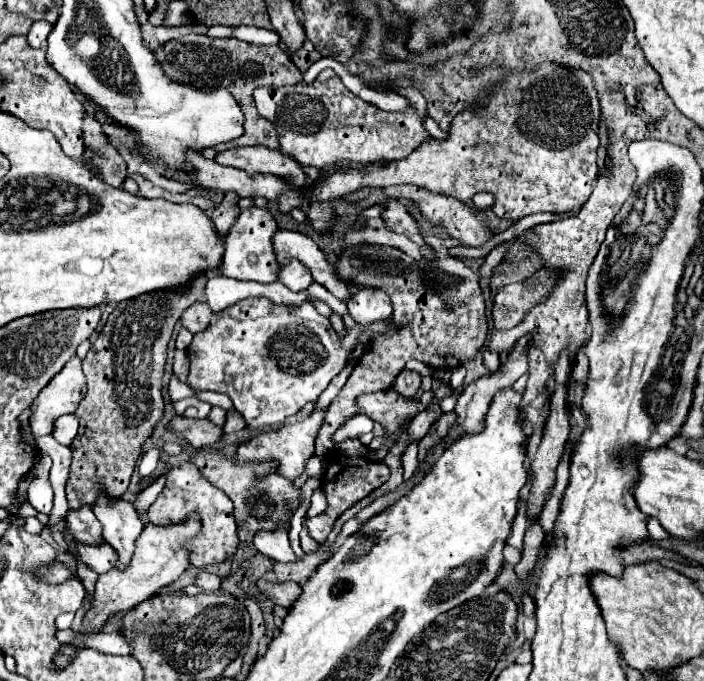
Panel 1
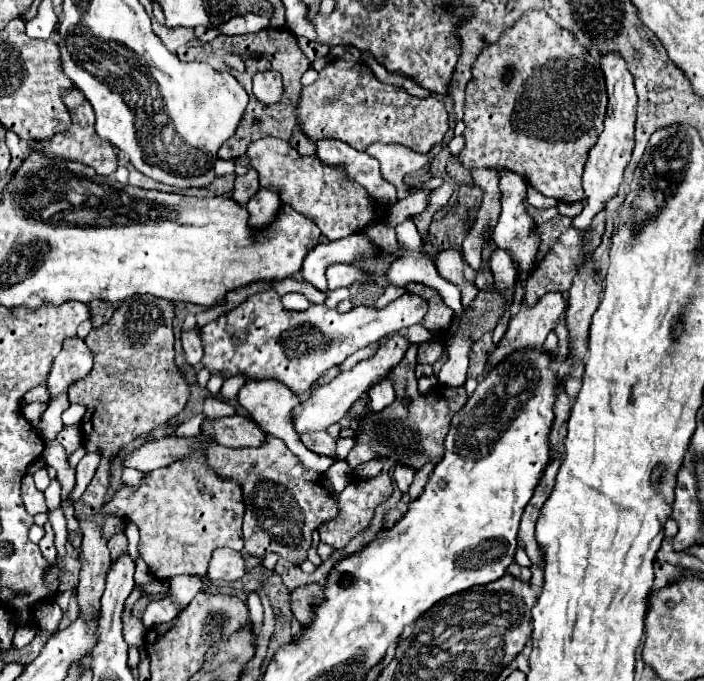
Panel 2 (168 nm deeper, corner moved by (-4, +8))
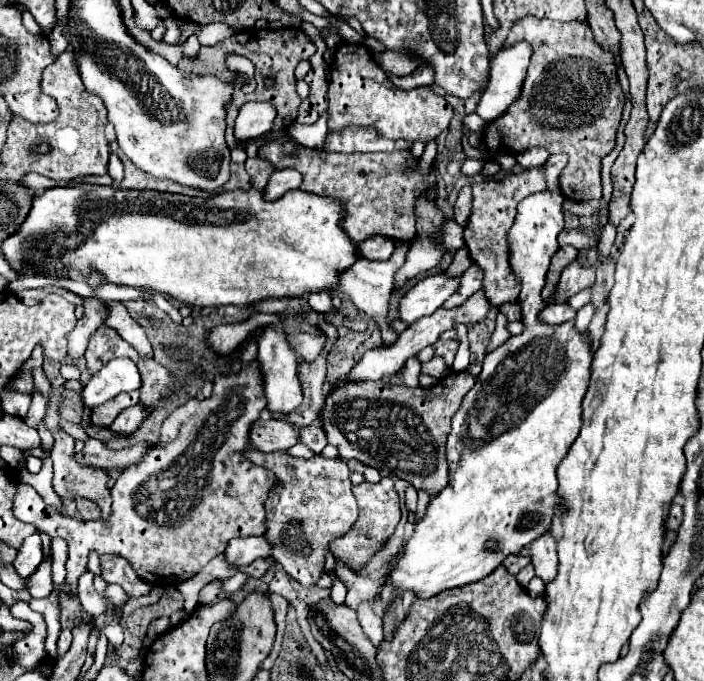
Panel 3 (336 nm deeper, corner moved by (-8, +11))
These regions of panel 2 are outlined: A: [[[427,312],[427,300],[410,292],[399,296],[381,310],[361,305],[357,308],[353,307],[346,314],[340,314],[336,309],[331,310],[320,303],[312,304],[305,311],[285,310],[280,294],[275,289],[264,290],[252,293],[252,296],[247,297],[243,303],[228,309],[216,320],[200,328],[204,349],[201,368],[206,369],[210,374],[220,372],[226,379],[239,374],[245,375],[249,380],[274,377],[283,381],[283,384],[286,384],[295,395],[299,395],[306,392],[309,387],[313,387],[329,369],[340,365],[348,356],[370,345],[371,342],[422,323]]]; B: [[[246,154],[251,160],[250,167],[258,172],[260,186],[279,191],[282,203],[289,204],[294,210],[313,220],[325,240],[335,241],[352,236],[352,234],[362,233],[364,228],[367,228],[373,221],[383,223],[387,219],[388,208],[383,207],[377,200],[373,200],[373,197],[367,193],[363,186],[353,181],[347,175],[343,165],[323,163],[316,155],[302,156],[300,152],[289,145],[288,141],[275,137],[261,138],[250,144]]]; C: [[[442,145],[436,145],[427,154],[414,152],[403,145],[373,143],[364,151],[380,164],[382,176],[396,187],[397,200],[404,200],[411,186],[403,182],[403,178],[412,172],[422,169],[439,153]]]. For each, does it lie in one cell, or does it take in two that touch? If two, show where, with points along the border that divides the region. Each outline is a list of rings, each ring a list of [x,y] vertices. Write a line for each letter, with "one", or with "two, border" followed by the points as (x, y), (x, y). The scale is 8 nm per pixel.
A: one
B: one
C: one

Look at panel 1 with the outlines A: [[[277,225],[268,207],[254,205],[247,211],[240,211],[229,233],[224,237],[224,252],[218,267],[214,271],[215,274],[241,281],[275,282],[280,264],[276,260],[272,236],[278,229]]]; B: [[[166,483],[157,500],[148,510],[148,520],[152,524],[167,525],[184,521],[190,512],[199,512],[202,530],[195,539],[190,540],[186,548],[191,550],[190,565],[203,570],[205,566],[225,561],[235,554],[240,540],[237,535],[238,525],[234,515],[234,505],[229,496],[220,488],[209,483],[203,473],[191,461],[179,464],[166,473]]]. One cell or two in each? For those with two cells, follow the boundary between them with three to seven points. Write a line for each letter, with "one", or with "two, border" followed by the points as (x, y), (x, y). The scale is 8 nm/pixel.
A: one
B: one

